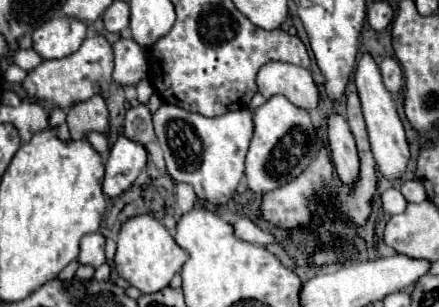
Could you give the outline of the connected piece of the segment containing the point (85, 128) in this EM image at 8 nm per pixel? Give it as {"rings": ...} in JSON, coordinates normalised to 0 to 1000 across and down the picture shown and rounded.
{"rings":[[[228,309],[210,316],[196,336],[169,342],[155,362],[150,401],[155,401],[164,453],[182,453],[205,427],[223,427],[232,440],[251,433],[251,375],[246,375],[241,336]]]}

